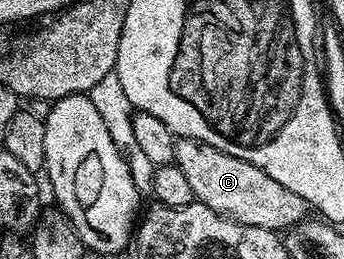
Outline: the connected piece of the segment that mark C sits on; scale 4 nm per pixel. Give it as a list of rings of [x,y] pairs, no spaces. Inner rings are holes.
[[[196,138],[175,139],[173,164],[184,173],[192,186],[195,201],[229,220],[281,233],[293,224],[307,219],[308,205],[304,198],[300,198],[300,194],[292,194],[288,186],[280,186],[280,182],[276,182],[276,178],[269,174],[264,174],[260,166],[252,166],[252,162],[236,158],[236,154],[224,154],[224,150],[208,146],[208,142],[200,142]]]

